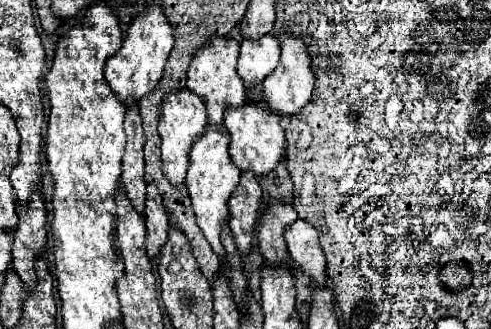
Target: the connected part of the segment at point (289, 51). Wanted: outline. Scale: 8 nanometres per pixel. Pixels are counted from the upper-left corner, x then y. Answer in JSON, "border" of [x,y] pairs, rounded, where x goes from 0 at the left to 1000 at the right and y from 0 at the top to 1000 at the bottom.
{"border":[[[576,100],[568,131],[572,131],[572,185],[568,185],[564,210],[556,210],[556,222],[548,222],[548,234],[540,234],[536,277],[540,277],[544,325],[556,343],[597,350],[597,343],[605,343],[613,325],[621,325],[629,313],[642,240],[637,240],[633,179],[625,167],[621,131],[613,119],[605,119],[605,112],[597,112],[593,100]]]}

